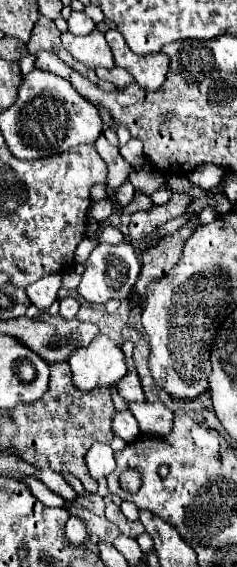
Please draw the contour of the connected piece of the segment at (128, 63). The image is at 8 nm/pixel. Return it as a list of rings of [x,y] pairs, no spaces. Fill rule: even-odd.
[[[108,30],[106,32],[106,40],[108,46],[114,54],[114,64],[128,70],[134,80],[146,88],[146,90],[158,90],[168,74],[168,56],[164,52],[158,54],[134,54],[128,46],[126,40],[122,38],[122,34],[118,30]]]

